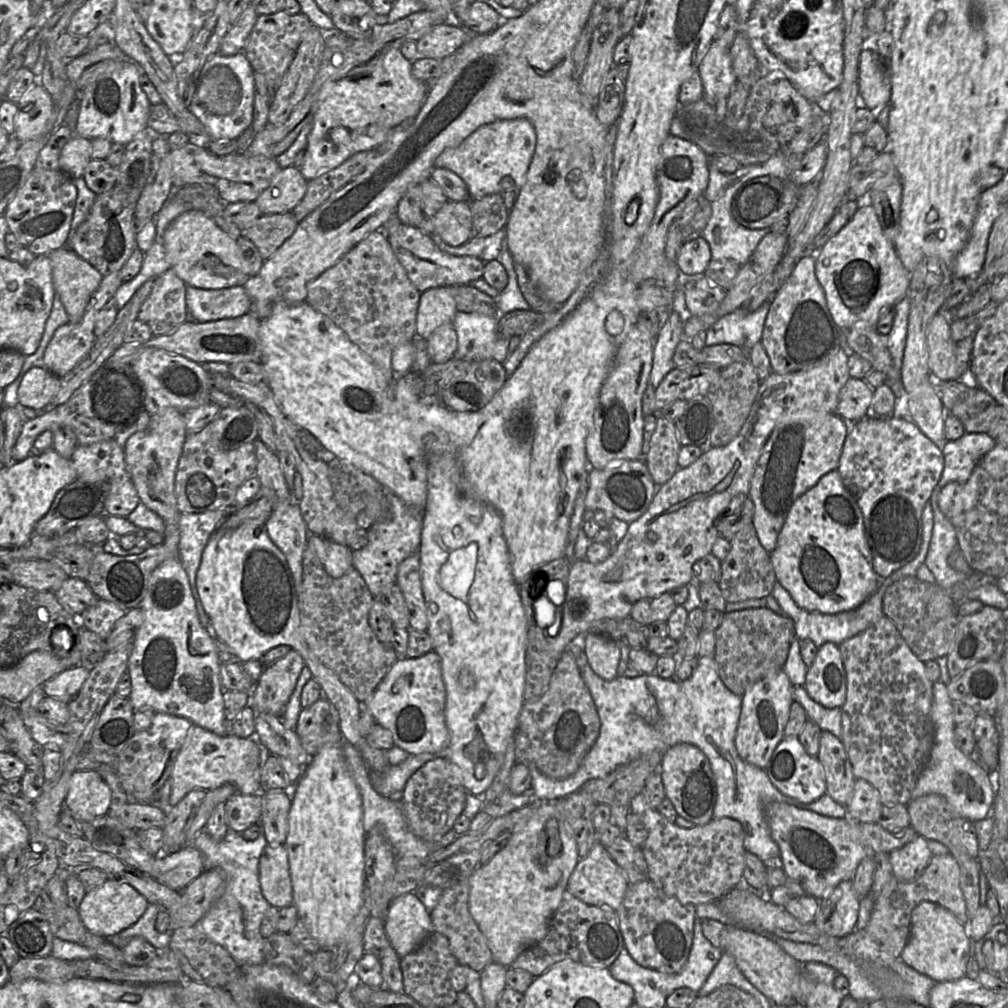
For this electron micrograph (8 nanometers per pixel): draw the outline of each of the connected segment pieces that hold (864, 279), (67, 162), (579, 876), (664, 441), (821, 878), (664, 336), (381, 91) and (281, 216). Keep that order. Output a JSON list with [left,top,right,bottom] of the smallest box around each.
[[813,206,910,329],[59,135,91,179],[566,841,628,911],[645,417,681,487],[765,802,869,899],[649,310,685,389],[299,46,427,180],[241,211,298,260]]

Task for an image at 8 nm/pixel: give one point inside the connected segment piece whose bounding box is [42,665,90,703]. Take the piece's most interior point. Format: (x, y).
(64, 686)

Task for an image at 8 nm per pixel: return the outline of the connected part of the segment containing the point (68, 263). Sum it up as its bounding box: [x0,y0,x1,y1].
[44,246,103,323]

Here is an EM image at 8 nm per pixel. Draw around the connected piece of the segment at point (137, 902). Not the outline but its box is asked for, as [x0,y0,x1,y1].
[78,879,149,937]

